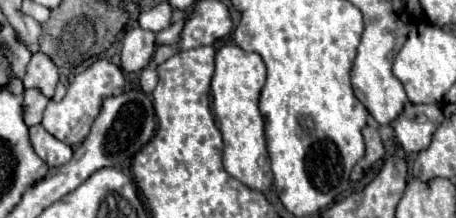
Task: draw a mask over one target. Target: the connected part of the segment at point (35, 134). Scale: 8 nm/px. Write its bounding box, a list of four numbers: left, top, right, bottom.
[30,124,72,168]

